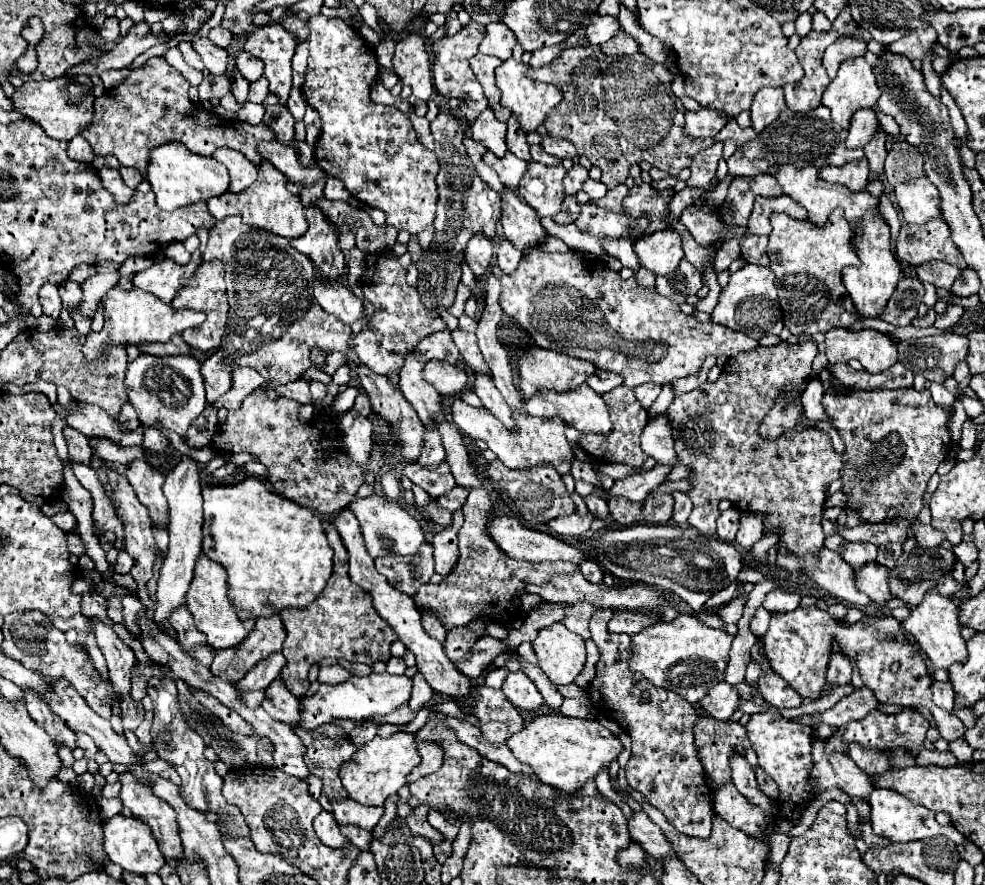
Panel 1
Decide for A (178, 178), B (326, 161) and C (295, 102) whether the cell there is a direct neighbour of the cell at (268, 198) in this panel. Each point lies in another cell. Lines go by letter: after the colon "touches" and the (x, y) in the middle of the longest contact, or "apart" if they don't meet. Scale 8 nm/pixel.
A: touches (216, 195)
B: apart
C: apart

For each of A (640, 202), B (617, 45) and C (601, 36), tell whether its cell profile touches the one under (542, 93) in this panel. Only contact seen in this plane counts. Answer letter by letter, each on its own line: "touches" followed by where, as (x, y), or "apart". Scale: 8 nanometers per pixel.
A: apart
B: apart
C: apart

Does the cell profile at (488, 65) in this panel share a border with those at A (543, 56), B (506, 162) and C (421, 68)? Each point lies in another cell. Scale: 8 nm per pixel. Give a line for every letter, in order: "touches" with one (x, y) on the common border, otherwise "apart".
A: apart
B: apart
C: apart

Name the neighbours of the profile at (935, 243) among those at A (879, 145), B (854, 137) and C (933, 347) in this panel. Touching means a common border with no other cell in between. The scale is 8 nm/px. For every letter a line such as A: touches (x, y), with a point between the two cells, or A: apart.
A: apart
B: apart
C: apart

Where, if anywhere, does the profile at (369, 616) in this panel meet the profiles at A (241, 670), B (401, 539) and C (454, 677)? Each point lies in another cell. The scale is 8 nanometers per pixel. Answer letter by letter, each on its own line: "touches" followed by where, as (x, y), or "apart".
A: touches (284, 631)
B: apart
C: touches (359, 585)

